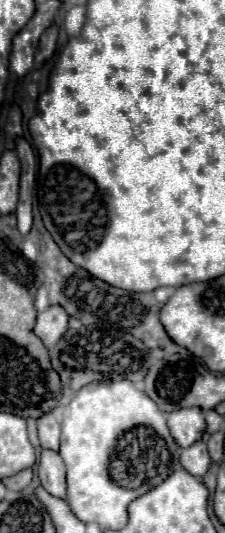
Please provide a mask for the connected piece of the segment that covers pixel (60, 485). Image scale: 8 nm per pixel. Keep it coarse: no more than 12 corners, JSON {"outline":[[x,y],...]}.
{"outline":[[42,451],[42,487],[66,499],[66,469],[56,451]]}

